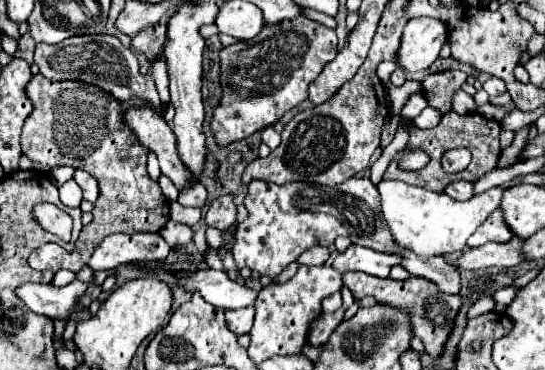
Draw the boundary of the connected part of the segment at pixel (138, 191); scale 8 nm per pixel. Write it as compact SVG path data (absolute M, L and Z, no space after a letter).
M33 76L31 78L31 102L33 102L33 112L29 116L29 120L23 126L21 132L21 152L35 164L35 168L45 170L45 168L55 168L55 166L71 166L71 168L81 168L87 170L89 174L93 174L99 182L99 198L95 202L93 208L93 220L91 224L83 226L75 248L71 252L63 250L56 243L47 243L37 250L31 252L29 256L29 266L33 270L51 270L57 272L61 268L71 270L71 272L79 272L87 260L91 258L95 246L99 246L99 242L115 232L123 232L123 234L135 234L135 232L159 232L167 220L169 220L169 204L167 198L161 194L161 188L157 182L153 182L147 174L147 154L149 150L137 140L135 132L127 126L123 112L129 106L149 106L147 102L143 102L141 98L131 98L131 100L117 100L111 98L111 94L107 94L105 90L99 90L99 86L91 86L87 82L73 82L73 80L65 80L65 82L51 82L43 76Z

